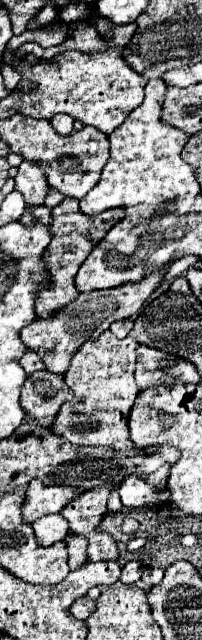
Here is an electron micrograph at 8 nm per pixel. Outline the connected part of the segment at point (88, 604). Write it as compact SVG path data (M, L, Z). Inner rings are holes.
M87 595L77 599L73 605L71 605L71 613L77 617L77 619L87 619L91 613L95 611L95 601L89 599Z

